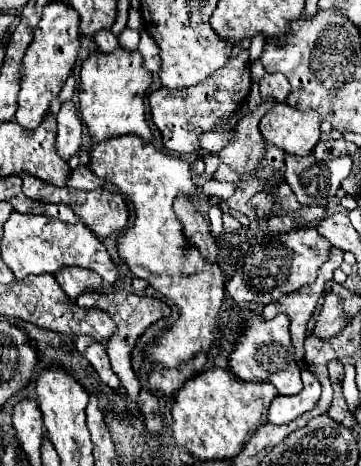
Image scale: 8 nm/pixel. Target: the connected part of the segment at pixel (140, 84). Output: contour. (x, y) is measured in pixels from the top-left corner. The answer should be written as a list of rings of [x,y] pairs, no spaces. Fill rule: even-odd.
[[[116,47],[110,53],[94,51],[82,61],[78,83],[78,109],[86,121],[92,141],[104,141],[118,135],[140,135],[146,141],[152,139],[150,125],[144,115],[144,93],[152,83],[152,73],[144,67],[144,59],[138,51]]]

